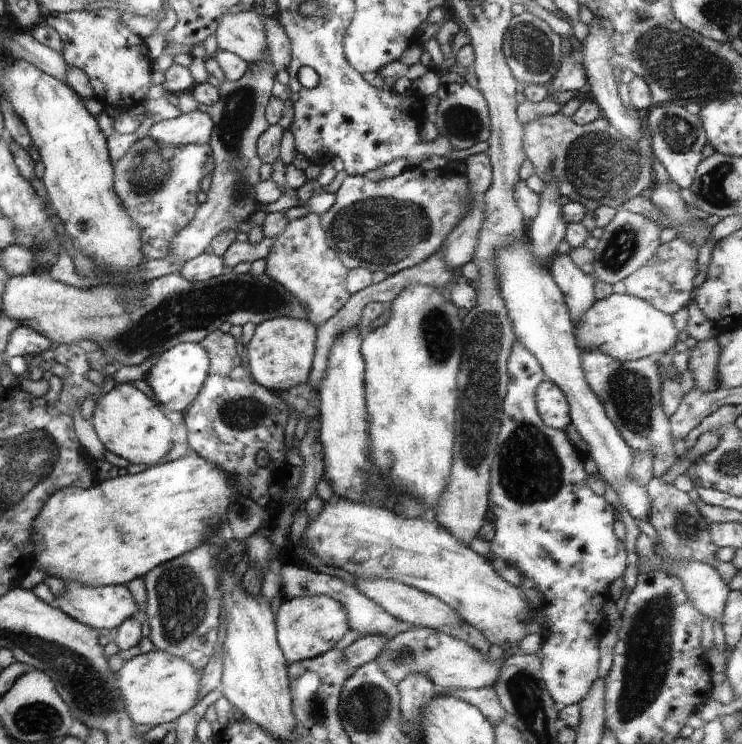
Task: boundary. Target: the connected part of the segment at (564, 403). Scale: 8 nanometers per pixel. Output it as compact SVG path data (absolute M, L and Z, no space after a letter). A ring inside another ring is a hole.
M550 380L542 381L535 394L536 406L544 424L565 431L570 426L570 405L565 394Z

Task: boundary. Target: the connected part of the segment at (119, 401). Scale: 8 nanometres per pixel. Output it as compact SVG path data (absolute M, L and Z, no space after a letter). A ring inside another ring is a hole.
M132 383L116 384L98 402L90 421L93 423L98 441L110 452L132 464L158 464L175 444L172 434L176 425L168 420L158 403L136 389Z

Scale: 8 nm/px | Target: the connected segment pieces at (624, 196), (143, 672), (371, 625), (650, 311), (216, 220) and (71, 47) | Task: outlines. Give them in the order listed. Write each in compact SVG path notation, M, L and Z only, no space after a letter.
M556 113L523 124L523 130L524 154L534 164L536 176L546 184L556 186L559 196L566 196L584 206L586 216L581 223L589 232L595 228L593 216L600 206L617 209L630 198L653 187L656 181L650 158L644 159L638 144L622 136L604 116L579 125L572 117Z
M150 651L134 656L122 666L118 671L118 686L132 722L142 726L158 726L175 721L202 700L200 678L202 670L198 670L192 662L160 651Z
M282 564L280 576L282 576L285 598L328 596L328 598L332 598L332 600L336 600L344 606L344 610L348 614L348 626L350 626L350 629L358 630L364 636L380 635L390 639L411 628L410 625L398 620L398 618L394 618L394 616L390 616L381 606L366 598L355 584L348 584L342 578L330 576L319 570L315 571L308 566L299 567L292 564Z
M613 292L594 302L582 314L580 324L575 325L575 337L580 350L600 350L619 361L640 360L650 356L659 358L674 348L678 333L672 316L628 293Z
M268 52L262 62L248 64L246 74L235 81L224 81L219 89L219 100L209 108L214 123L210 146L215 162L207 200L199 202L194 218L176 234L168 258L180 258L183 263L210 251L210 242L221 232L239 231L239 225L262 206L256 198L256 184L262 180L260 166L263 162L256 150L258 138L269 127L265 110L272 96L275 73Z
M114 9L50 13L42 22L51 26L62 41L64 60L69 66L80 68L90 79L95 99L103 105L129 113L139 103L143 104L152 87L150 51L137 34L124 24L124 13Z

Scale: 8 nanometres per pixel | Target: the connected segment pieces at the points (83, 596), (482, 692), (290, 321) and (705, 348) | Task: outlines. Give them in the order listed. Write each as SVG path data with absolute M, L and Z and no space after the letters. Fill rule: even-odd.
M78 582L67 584L64 592L55 598L56 604L73 619L97 629L118 628L126 618L139 616L138 606L126 585L84 586Z
M492 687L470 688L470 690L445 693L453 697L462 698L464 702L468 702L468 704L473 704L476 708L479 708L494 727L498 722L502 722L502 718L506 717L505 710L502 708L498 695Z
M273 318L256 325L252 340L247 344L248 366L253 380L264 388L274 391L287 391L291 386L304 384L308 381L313 365L318 331L310 321L299 318Z
M712 338L697 343L696 348L687 351L685 365L690 366L690 372L694 374L695 386L704 390L716 387L716 366L720 358L718 341Z

